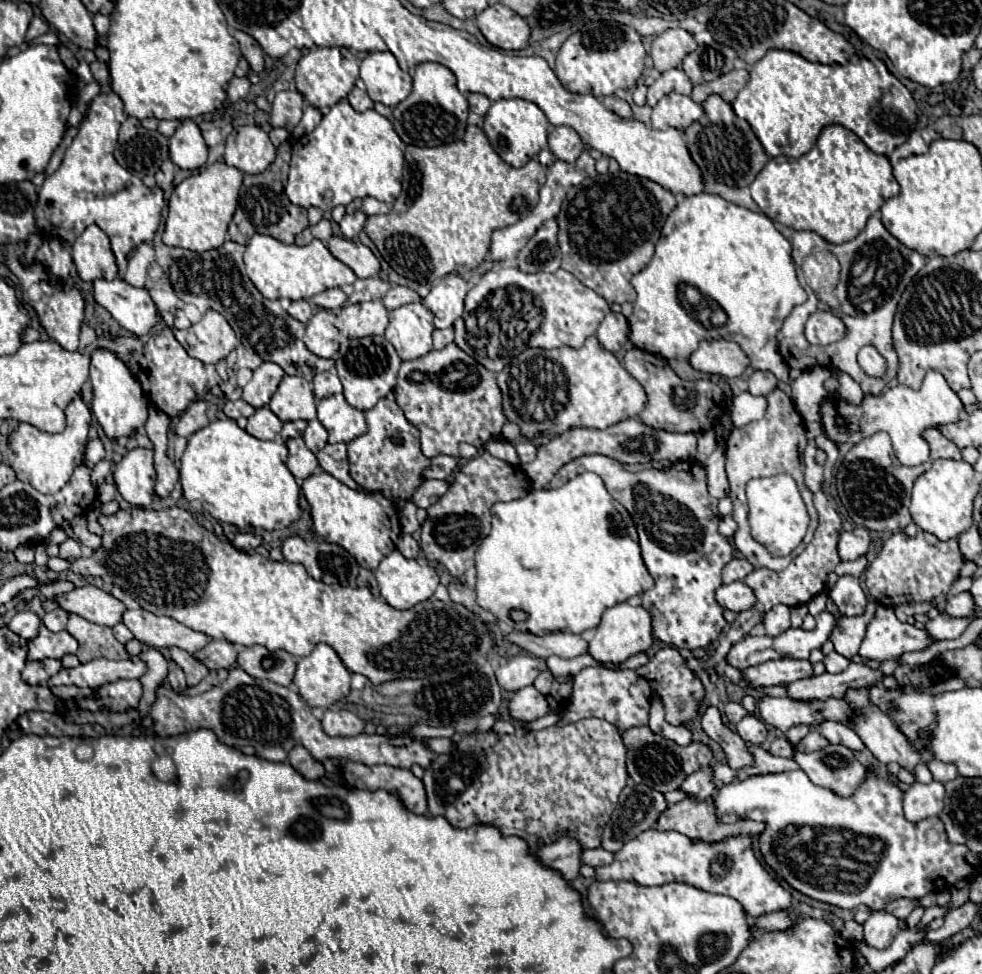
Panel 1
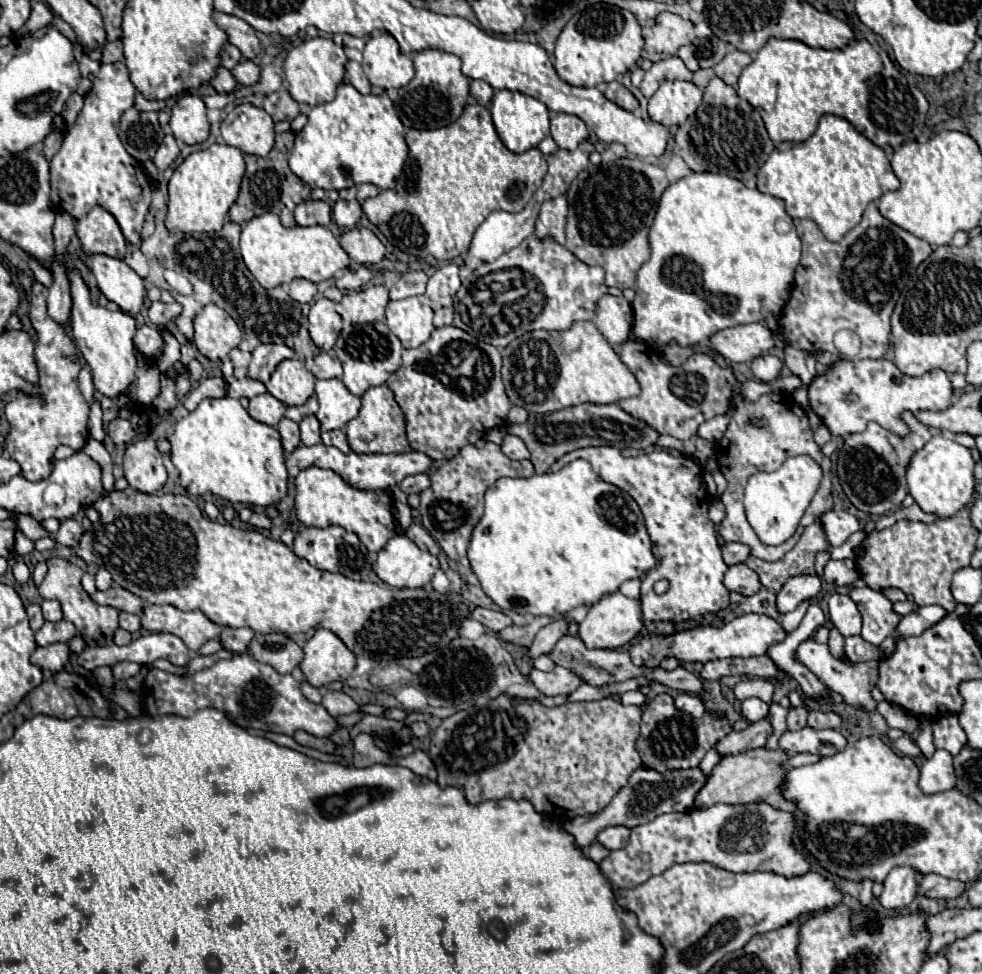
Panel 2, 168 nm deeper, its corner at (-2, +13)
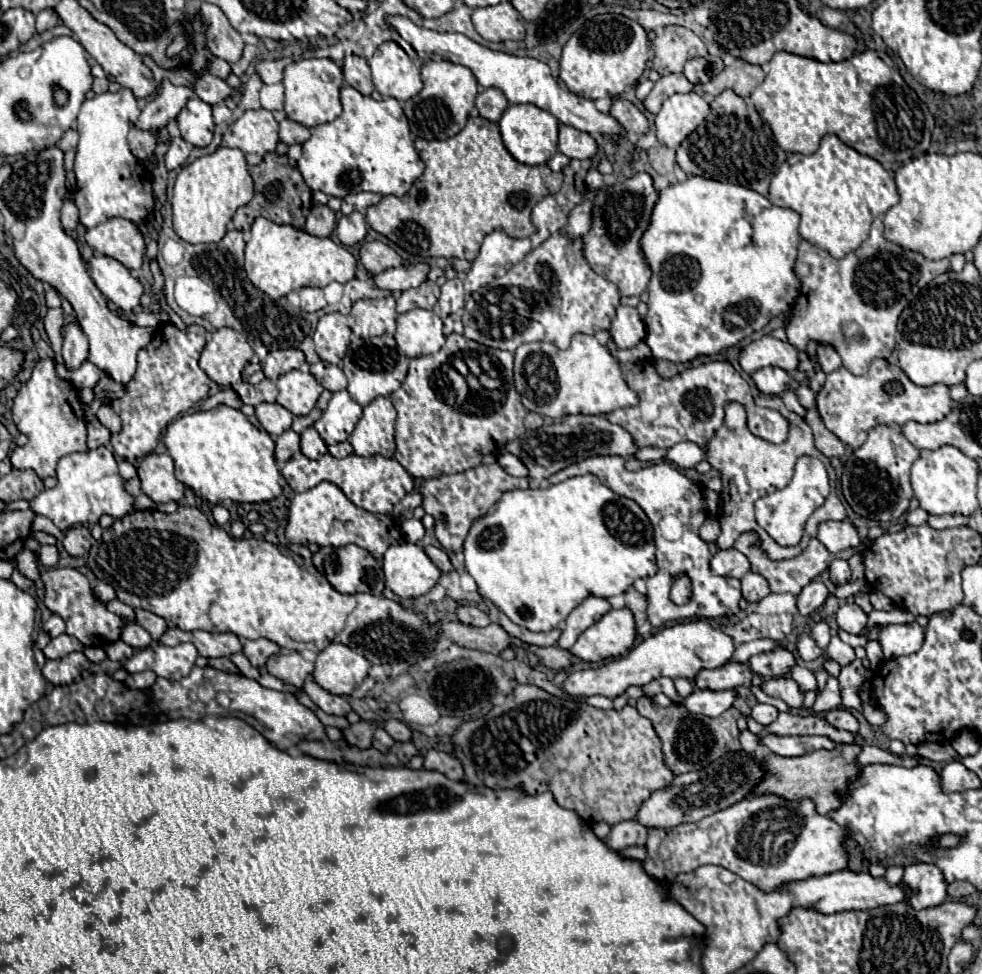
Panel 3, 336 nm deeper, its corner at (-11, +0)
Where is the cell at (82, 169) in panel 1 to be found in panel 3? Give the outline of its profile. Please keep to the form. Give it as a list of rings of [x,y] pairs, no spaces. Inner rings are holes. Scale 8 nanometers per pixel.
[[[122,88],[116,94],[98,94],[82,104],[76,126],[80,138],[74,160],[74,202],[80,210],[80,222],[86,228],[94,228],[96,224],[116,216],[126,218],[130,222],[138,222],[142,218],[148,218],[154,210],[154,196],[148,172],[142,162],[130,152],[126,140],[128,130],[136,122],[138,114],[138,102],[128,88]]]

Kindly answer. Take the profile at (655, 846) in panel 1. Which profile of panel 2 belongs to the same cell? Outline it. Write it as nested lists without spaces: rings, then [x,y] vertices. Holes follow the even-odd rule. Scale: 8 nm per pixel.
[[[713,805],[707,811],[663,813],[653,821],[633,827],[627,847],[611,851],[601,863],[601,873],[617,887],[635,887],[677,863],[711,863],[731,873],[769,871],[783,877],[801,877],[809,871],[803,853],[791,845],[793,815],[771,805]],[[723,833],[723,849],[721,849]],[[751,849],[751,851],[745,851]]]

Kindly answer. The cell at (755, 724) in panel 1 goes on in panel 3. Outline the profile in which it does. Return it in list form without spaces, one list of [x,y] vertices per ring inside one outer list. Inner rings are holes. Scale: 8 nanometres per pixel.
[[[756,704],[752,710],[750,710],[752,718],[760,724],[772,724],[778,716],[778,710],[772,706],[772,704]]]

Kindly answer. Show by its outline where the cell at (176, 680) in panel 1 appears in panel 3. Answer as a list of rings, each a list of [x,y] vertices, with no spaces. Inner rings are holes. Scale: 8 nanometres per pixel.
[[[154,642],[142,650],[136,650],[124,668],[130,674],[152,670],[166,680],[180,680],[190,674],[196,658],[198,650],[192,644],[164,646],[160,642]]]

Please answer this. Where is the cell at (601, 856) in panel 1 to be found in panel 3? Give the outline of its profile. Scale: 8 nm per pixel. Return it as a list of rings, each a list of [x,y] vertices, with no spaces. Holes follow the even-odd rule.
[[[624,820],[612,826],[610,834],[608,834],[608,842],[612,850],[624,850],[628,846],[640,846],[646,844],[646,836],[648,836],[648,828],[642,826],[636,820]]]

